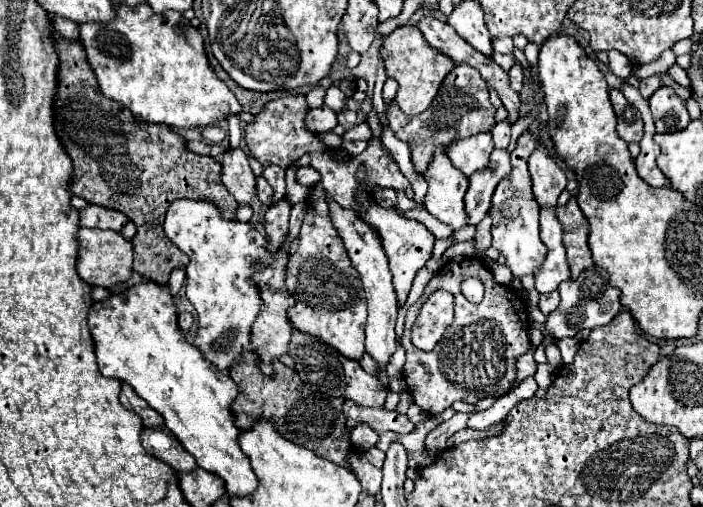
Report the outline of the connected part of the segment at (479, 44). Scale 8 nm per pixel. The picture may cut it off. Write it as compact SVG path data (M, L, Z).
M462 1L446 21L476 51L484 53L486 57L492 57L492 45L490 45L492 39L484 23L482 9L476 1Z

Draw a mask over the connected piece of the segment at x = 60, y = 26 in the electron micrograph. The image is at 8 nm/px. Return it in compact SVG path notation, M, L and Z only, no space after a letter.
M52 15L52 27L60 37L68 37L68 39L78 39L78 25L74 21L68 19L60 19L56 15Z

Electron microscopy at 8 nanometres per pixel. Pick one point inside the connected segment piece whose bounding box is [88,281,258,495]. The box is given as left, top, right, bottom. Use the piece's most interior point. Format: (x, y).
(136, 339)

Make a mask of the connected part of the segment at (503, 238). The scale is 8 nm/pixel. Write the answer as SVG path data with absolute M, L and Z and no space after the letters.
M524 131L518 137L516 149L510 153L510 165L512 171L508 177L504 177L494 195L492 195L492 207L490 215L494 219L492 225L492 247L496 247L504 257L506 265L512 269L512 275L516 279L522 279L524 275L532 275L538 265L542 265L542 257L546 255L546 247L542 247L540 241L540 209L534 205L534 197L530 197L530 175L528 175L528 157L536 149L536 139L530 131Z

